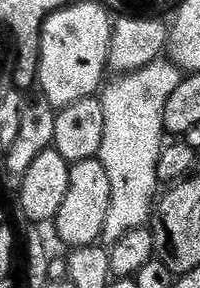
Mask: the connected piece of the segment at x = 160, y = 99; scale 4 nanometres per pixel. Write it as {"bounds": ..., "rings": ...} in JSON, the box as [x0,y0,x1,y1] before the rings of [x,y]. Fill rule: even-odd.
{"bounds":[99,59,183,247],"rings":[[[158,59],[139,71],[123,73],[112,79],[114,81],[110,80],[100,94],[103,147],[99,160],[111,183],[111,207],[107,207],[107,223],[103,223],[101,241],[109,247],[123,239],[127,231],[146,228],[154,216],[159,188],[157,164],[167,144],[165,108],[167,99],[175,95],[175,87],[179,87],[183,73],[169,69],[165,59]]]}

